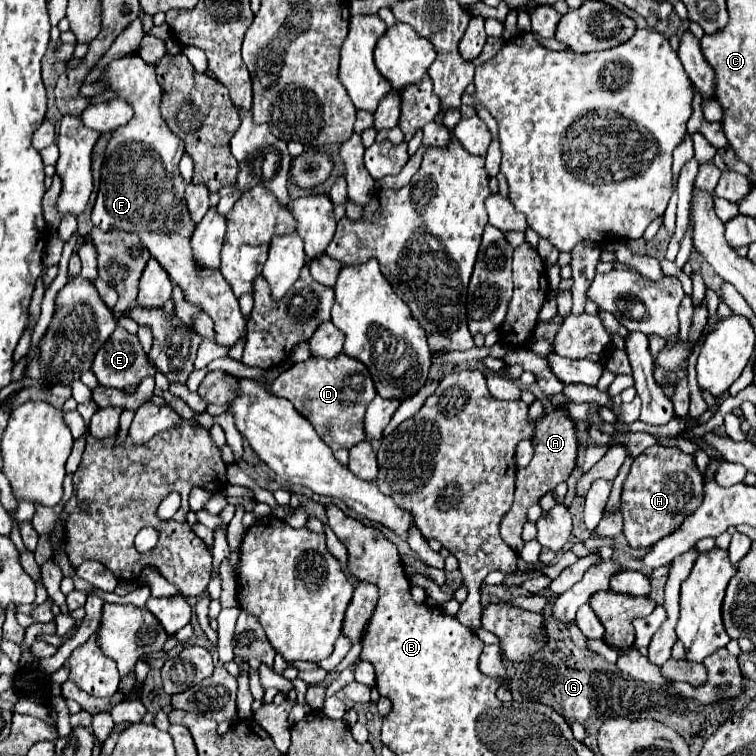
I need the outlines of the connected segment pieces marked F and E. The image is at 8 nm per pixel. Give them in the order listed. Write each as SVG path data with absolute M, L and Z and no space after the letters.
M125 56L113 60L103 78L109 80L111 90L115 90L119 98L133 106L135 116L129 124L113 132L107 146L101 170L101 188L91 212L91 222L99 230L139 234L143 246L147 246L151 256L171 276L171 282L183 290L185 300L213 318L215 342L231 348L245 336L247 320L239 310L235 294L221 278L221 272L201 268L193 258L189 242L195 224L191 222L191 214L185 204L185 184L177 166L185 148L183 140L179 140L161 118L161 86L155 76L155 66L145 64L139 56Z
M117 326L109 340L99 348L91 370L95 372L99 384L119 390L135 386L145 376L155 374L155 366L149 366L137 336L129 334L121 326Z

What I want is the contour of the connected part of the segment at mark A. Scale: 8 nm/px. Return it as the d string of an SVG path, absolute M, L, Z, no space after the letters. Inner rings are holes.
M557 408L557 410L549 412L549 414L545 414L537 422L537 432L535 432L535 438L533 438L533 448L535 448L535 454L533 454L529 466L517 470L515 502L513 502L511 510L501 520L501 538L515 552L521 552L521 548L523 548L521 530L523 530L523 524L527 522L527 510L529 510L529 506L533 506L535 502L539 502L539 498L543 494L551 492L559 482L565 482L569 478L569 474L573 472L573 468L575 468L577 432L575 432L573 420L567 418L567 414L565 414L563 408Z

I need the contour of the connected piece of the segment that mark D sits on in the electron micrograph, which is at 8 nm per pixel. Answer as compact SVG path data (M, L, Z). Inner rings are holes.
M339 354L333 360L309 358L281 372L269 390L279 398L287 398L295 406L295 410L311 422L315 432L331 450L349 450L351 446L365 440L365 408L377 394L369 370L355 358L349 358L347 354Z

